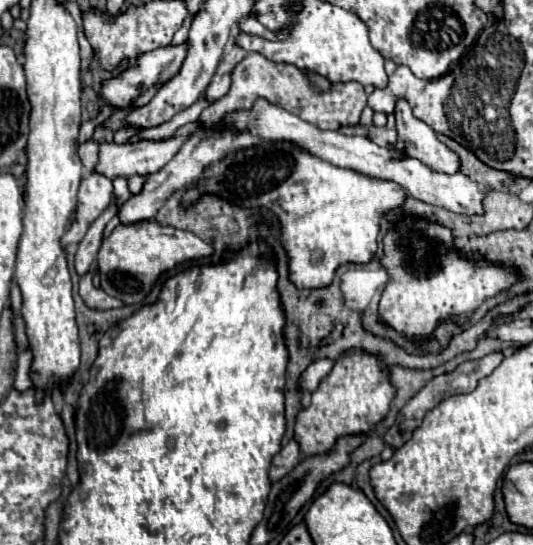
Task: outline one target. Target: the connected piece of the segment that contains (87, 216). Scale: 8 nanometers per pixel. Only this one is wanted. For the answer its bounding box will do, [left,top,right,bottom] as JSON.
[62,172,112,246]

